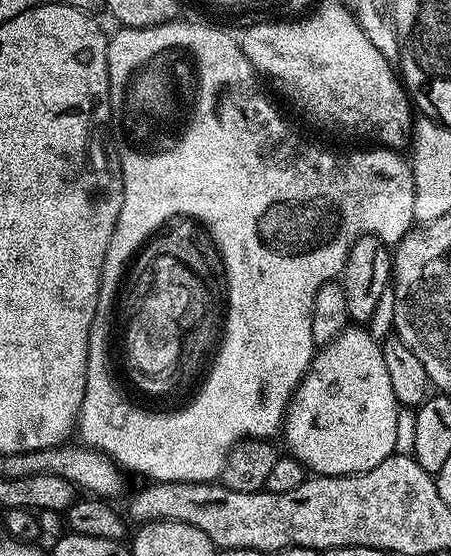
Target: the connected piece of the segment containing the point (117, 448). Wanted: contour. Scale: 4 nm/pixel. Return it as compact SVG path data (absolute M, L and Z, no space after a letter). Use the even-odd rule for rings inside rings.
M174 20L164 22L158 26L147 28L131 28L130 26L118 29L117 35L109 38L109 50L112 62L137 62L133 70L129 70L129 78L125 78L125 86L121 86L121 102L119 108L109 108L111 119L111 142L114 147L119 144L127 144L129 140L144 140L147 136L166 136L168 134L177 136L180 130L185 130L185 135L176 139L179 148L170 154L164 154L161 158L137 158L137 154L129 154L129 150L116 148L115 162L119 167L121 175L121 187L123 188L123 204L119 208L119 220L115 220L115 232L111 232L111 244L107 244L107 256L103 260L103 272L101 273L101 291L97 297L97 311L93 327L89 333L89 359L87 360L87 384L83 392L83 404L77 414L76 433L81 433L80 441L90 450L100 454L106 454L108 458L117 463L122 471L130 470L133 474L145 478L149 482L206 482L213 484L218 481L225 467L225 461L234 446L242 440L273 440L282 429L285 421L285 410L293 399L293 392L297 389L303 376L309 371L313 363L315 347L311 336L311 304L315 298L315 292L325 282L340 279L341 270L347 264L349 250L359 240L362 234L370 234L386 244L396 244L414 229L415 219L415 184L413 183L413 172L408 161L400 158L398 151L393 148L376 148L377 150L353 150L350 154L336 154L333 150L324 150L313 142L308 142L301 134L293 131L293 126L277 111L277 106L261 91L262 79L253 65L247 60L247 56L241 51L241 43L236 37L224 34L221 30L212 30L201 22L181 22ZM177 46L193 46L197 50L197 56L191 54L189 48L179 50ZM277 146L285 146L285 154L277 155ZM185 206L185 214L202 222L209 229L217 250L221 253L221 262L225 265L225 282L229 285L229 315L223 318L223 337L216 351L216 369L210 374L204 375L201 391L194 396L193 402L186 404L182 410L173 410L170 414L152 414L149 410L140 410L129 402L121 399L119 391L113 387L111 366L101 366L101 334L111 334L109 324L109 309L113 306L113 297L117 294L117 281L125 270L125 265L134 261L135 255L145 246L151 238L158 233L157 230L168 218L173 218Z

